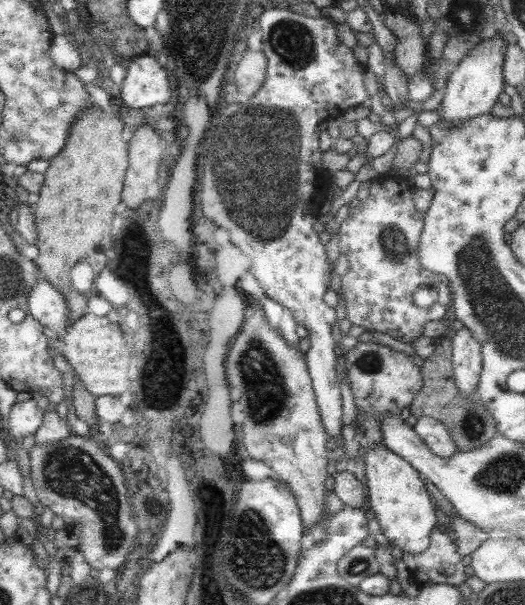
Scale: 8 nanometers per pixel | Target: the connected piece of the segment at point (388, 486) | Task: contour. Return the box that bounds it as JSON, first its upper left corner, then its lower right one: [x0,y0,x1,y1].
[363,443,437,555]

